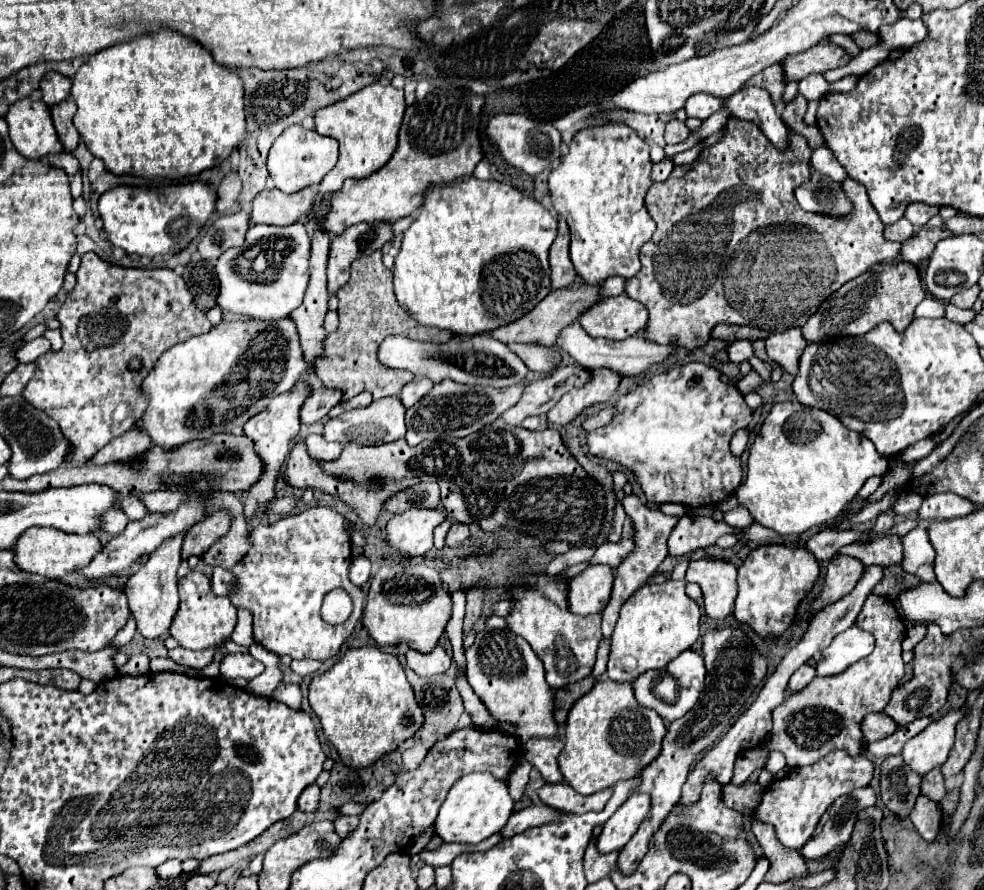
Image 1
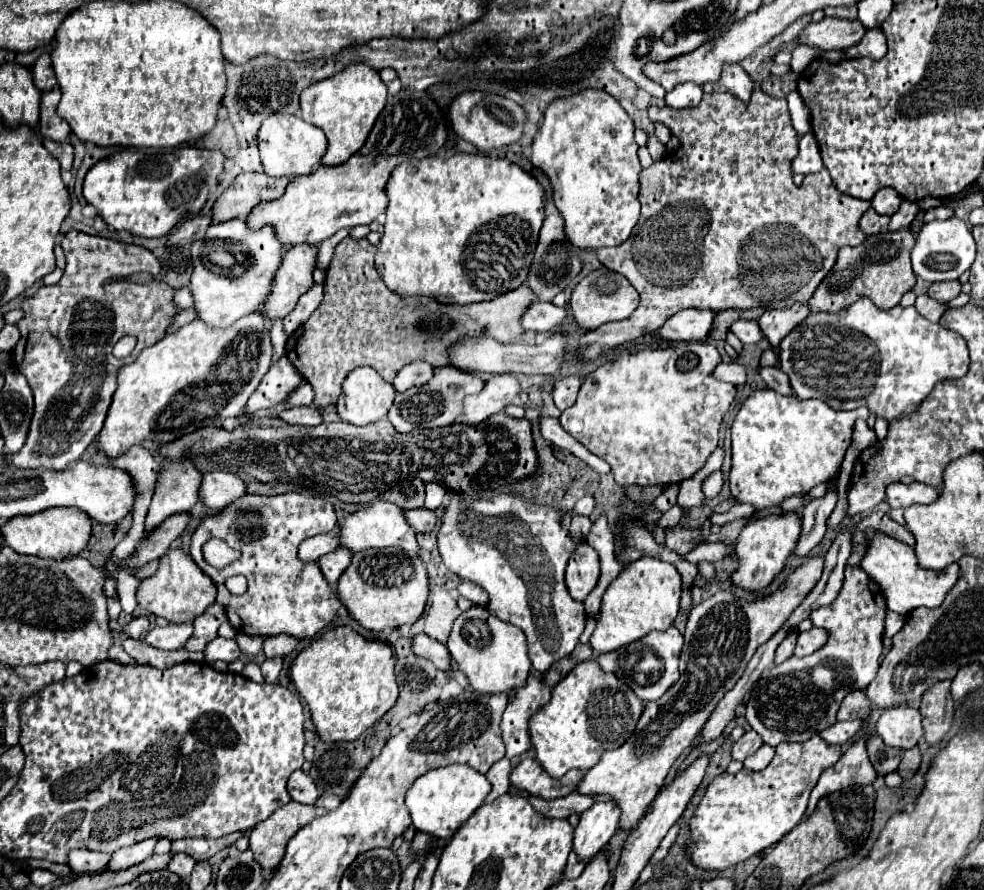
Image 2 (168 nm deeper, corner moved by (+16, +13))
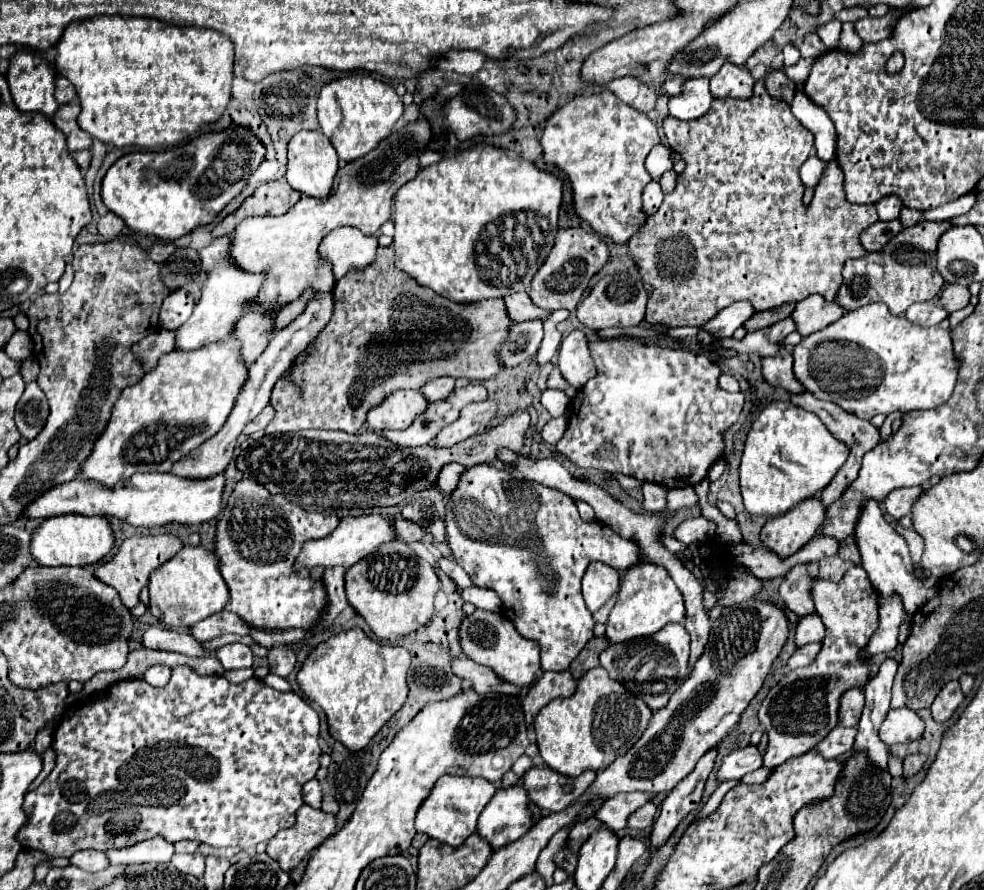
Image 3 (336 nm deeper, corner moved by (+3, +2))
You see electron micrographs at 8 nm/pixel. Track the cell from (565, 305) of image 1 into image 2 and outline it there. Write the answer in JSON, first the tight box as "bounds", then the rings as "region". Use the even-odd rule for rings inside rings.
{"bounds":[278,239,536,427],"region":[[[342,239],[336,249],[330,267],[326,269],[326,279],[324,279],[324,299],[318,305],[316,313],[308,317],[306,323],[302,323],[288,341],[288,353],[286,357],[292,361],[296,371],[312,385],[314,389],[314,401],[308,407],[292,407],[292,409],[282,409],[278,413],[278,419],[284,419],[290,425],[310,425],[316,427],[322,423],[322,415],[318,409],[336,405],[336,399],[340,397],[340,385],[348,377],[350,371],[356,367],[372,367],[376,369],[386,381],[392,381],[396,373],[412,363],[412,361],[428,361],[434,367],[442,367],[448,363],[448,347],[452,343],[458,343],[464,335],[478,335],[480,331],[484,335],[492,335],[492,339],[500,339],[500,343],[510,343],[522,335],[520,327],[520,317],[526,311],[528,303],[536,301],[536,295],[530,291],[530,287],[524,283],[516,291],[508,291],[504,295],[498,295],[496,299],[488,303],[472,303],[468,307],[452,305],[448,307],[446,303],[436,303],[436,299],[428,297],[412,297],[404,299],[402,295],[396,295],[394,291],[388,291],[384,287],[384,281],[380,279],[376,267],[374,267],[374,255],[376,247],[368,243],[368,239]]]}

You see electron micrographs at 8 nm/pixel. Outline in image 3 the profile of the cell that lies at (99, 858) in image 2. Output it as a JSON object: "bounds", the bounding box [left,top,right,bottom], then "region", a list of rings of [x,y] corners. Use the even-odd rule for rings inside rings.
{"bounds":[69,850,111,872],"region":[[[81,850],[81,852],[73,854],[73,858],[69,862],[81,870],[87,870],[87,872],[99,872],[111,864],[107,854],[97,852],[97,850]]]}

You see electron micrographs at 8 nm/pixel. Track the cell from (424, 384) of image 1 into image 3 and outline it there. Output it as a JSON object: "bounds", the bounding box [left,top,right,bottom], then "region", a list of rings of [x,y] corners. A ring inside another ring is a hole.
{"bounds":[421,376,455,402],"region":[[[441,376],[441,378],[431,378],[425,386],[421,386],[421,392],[427,398],[427,402],[433,402],[447,398],[453,392],[453,388],[455,388],[455,378]]]}

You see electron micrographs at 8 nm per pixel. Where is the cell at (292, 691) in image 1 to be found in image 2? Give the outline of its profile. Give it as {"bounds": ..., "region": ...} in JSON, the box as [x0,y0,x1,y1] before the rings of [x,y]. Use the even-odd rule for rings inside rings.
{"bounds":[260,657,282,683],"region":[[[280,657],[266,659],[266,661],[260,665],[260,669],[262,669],[262,675],[266,677],[268,683],[276,683],[278,673],[280,673],[280,669],[282,669],[282,659],[280,659]]]}

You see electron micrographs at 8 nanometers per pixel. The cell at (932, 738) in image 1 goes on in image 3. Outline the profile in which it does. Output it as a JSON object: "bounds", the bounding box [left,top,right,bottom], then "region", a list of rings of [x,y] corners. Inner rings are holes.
{"bounds":[879,708,925,746],"region":[[[901,708],[901,710],[889,710],[885,722],[879,728],[879,738],[887,746],[909,744],[913,740],[919,740],[923,732],[925,732],[925,724],[917,716],[917,712],[909,708]]]}

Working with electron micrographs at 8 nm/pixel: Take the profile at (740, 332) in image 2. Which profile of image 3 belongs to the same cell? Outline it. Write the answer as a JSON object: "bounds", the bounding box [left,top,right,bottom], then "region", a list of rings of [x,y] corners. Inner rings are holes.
{"bounds":[767,318,793,342],"region":[[[785,318],[785,320],[781,320],[781,322],[767,328],[767,340],[769,342],[781,342],[791,332],[793,332],[793,320]]]}

